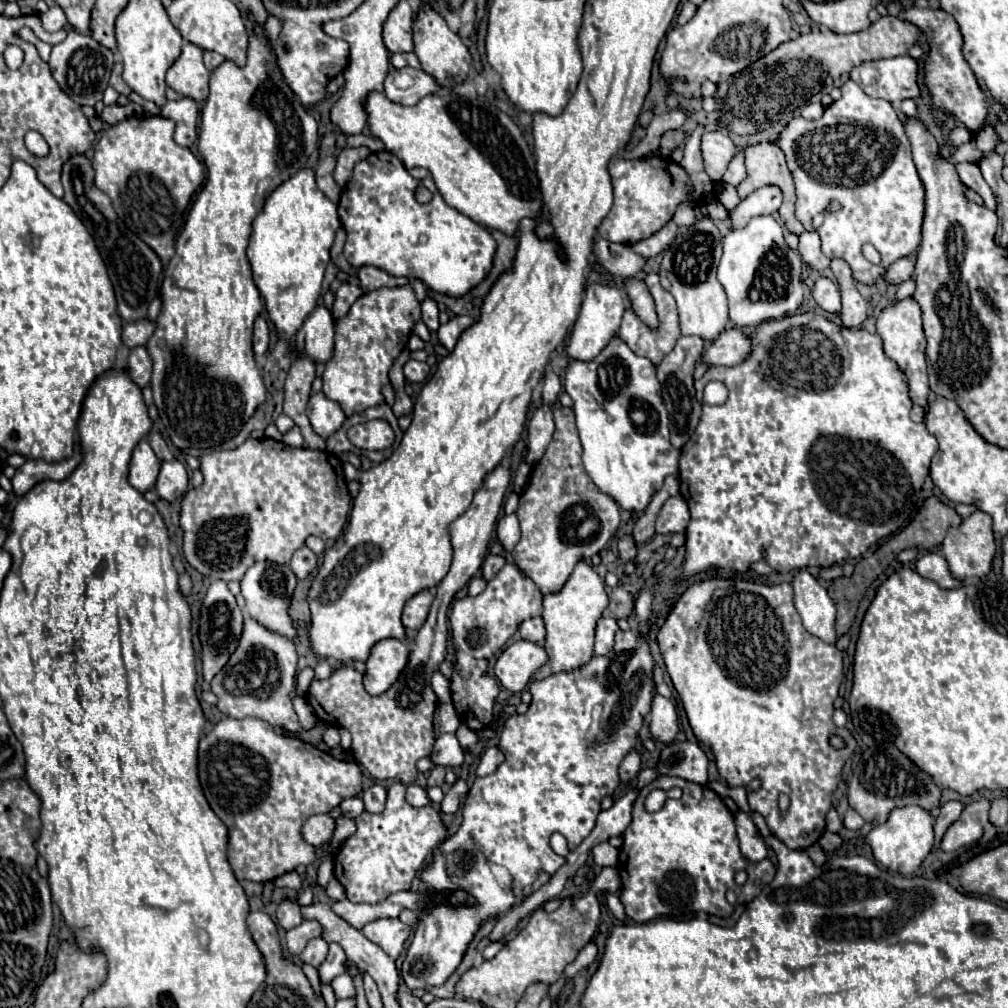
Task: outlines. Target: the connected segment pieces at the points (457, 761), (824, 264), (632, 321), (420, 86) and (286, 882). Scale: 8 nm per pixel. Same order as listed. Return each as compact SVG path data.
M440 734L434 742L430 760L434 766L460 766L464 762L464 750L460 748L456 734Z
M804 232L800 236L800 246L798 252L802 256L802 260L812 268L812 270L826 270L830 266L830 258L826 258L820 252L820 238L816 236L816 232Z
M646 274L644 282L648 284L652 296L654 296L654 302L656 302L656 310L658 310L658 316L660 316L660 328L656 332L652 332L650 328L644 328L644 324L640 324L640 320L636 320L636 314L632 310L626 310L624 312L624 318L622 318L622 326L620 326L620 332L618 332L618 338L624 340L628 344L628 348L638 354L638 356L644 356L648 358L654 366L660 364L660 360L674 348L676 340L680 338L680 326L678 326L678 312L676 312L676 300L674 296L664 290L660 286L660 278L658 274Z
M405 67L390 70L384 80L384 94L388 100L412 106L428 94L436 94L440 88L432 76L428 76L422 69Z
M288 872L288 874L280 876L280 878L276 878L276 880L274 880L274 886L278 886L278 888L288 888L290 892L296 892L296 890L300 890L302 880L300 880L298 872Z

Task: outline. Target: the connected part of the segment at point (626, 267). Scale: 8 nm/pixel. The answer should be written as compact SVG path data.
M594 238L592 254L614 276L634 276L646 266L646 258L632 252L626 244L612 244L602 238Z

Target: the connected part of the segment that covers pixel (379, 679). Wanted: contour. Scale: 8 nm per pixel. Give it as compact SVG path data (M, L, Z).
M380 640L374 648L370 658L366 660L366 674L364 674L364 688L368 694L378 696L386 692L408 662L408 646L402 640Z

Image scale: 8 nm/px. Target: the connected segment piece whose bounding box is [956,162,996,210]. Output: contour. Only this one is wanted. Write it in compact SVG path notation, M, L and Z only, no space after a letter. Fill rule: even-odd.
M974 162L956 164L956 172L958 172L960 180L962 180L968 188L972 188L974 192L978 192L978 194L984 198L984 202L986 202L986 206L988 206L990 210L996 210L996 198L994 198L990 186L986 184L986 180L982 178L982 172L980 172L978 164L974 164Z

